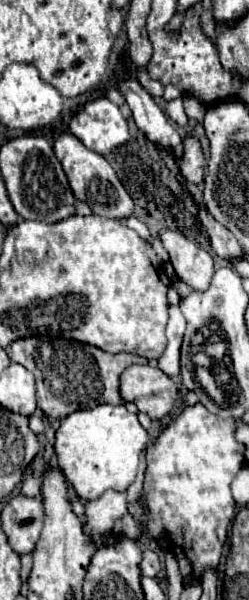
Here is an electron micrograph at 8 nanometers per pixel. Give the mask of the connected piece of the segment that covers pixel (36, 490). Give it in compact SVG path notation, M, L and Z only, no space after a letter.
M27 476L21 484L21 494L29 498L39 498L41 496L41 476Z

